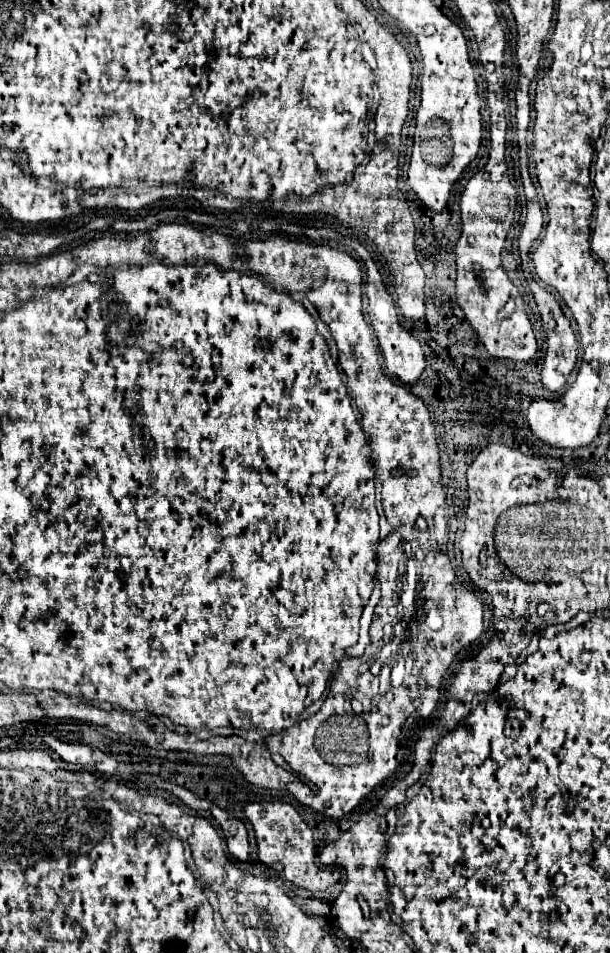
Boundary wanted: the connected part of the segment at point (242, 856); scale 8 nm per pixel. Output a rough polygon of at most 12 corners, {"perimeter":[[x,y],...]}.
{"perimeter":[[220,809],[210,813],[224,831],[230,855],[244,863],[250,851],[244,823],[236,817],[220,817]]}

